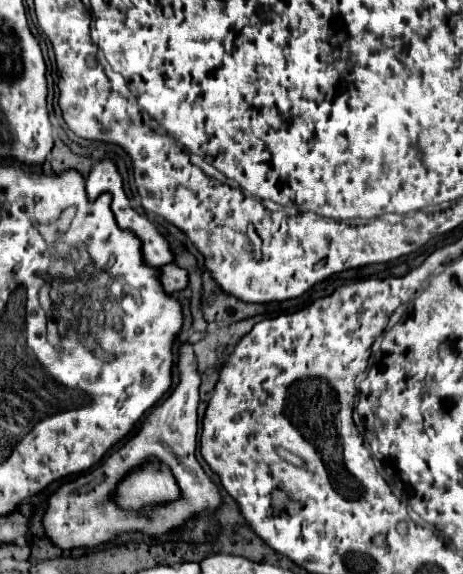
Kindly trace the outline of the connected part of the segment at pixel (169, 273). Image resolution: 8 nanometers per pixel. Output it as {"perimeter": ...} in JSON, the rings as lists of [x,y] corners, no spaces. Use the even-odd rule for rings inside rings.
{"perimeter":[[[166,264],[162,270],[162,286],[168,294],[176,294],[188,286],[188,272],[176,264]]]}

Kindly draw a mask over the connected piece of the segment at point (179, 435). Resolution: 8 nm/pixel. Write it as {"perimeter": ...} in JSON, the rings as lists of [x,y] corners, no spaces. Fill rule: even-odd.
{"perimeter":[[[188,344],[180,350],[180,384],[176,390],[156,406],[150,416],[144,420],[140,432],[130,438],[118,452],[102,460],[96,468],[88,474],[78,476],[72,482],[62,484],[48,500],[48,510],[44,516],[46,534],[52,542],[64,550],[78,548],[78,546],[98,546],[120,532],[138,530],[148,536],[160,536],[168,530],[184,526],[192,516],[198,516],[202,510],[208,512],[216,510],[222,500],[216,484],[204,474],[202,466],[198,464],[196,452],[196,430],[198,430],[198,386],[200,378],[196,374],[196,360],[188,350]],[[158,460],[166,464],[170,472],[176,476],[176,484],[182,492],[182,500],[174,500],[174,504],[150,504],[144,510],[122,508],[116,502],[116,488],[134,468],[142,468],[142,464]]]}

